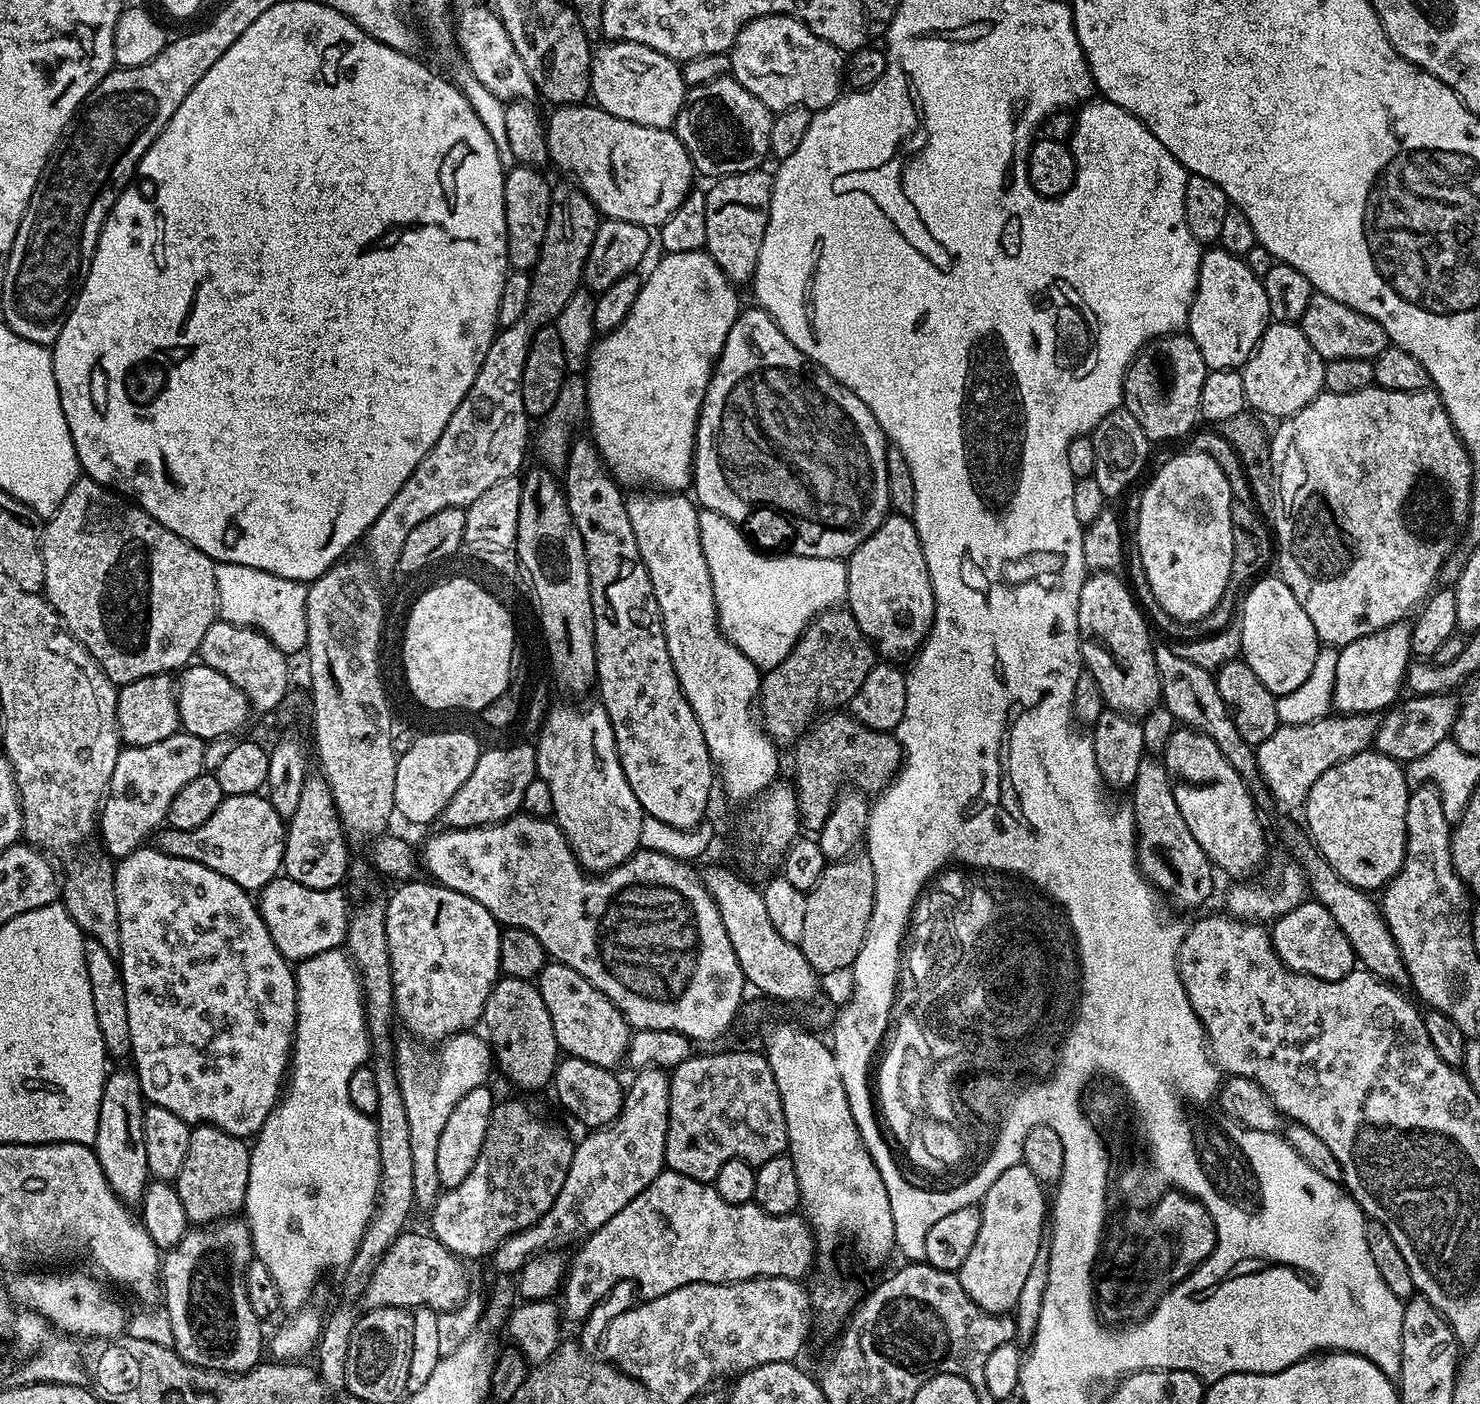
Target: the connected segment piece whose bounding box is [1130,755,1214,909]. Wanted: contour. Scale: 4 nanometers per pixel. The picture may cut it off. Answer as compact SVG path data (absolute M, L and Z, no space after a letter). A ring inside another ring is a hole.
M1145 755L1138 766L1138 778L1132 783L1130 795L1130 807L1136 816L1138 863L1148 883L1167 897L1173 909L1196 908L1206 903L1212 896L1214 865L1202 846L1198 846L1194 834L1190 834L1182 810L1178 810L1178 802L1174 802L1172 780L1163 759Z

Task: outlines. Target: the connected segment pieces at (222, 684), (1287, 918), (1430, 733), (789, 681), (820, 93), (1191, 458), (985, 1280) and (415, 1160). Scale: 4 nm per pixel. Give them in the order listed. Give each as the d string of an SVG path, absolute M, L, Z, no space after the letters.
M201 662L196 666L197 668L189 667L183 673L185 676L178 680L176 709L180 711L183 731L194 734L206 742L235 737L240 734L235 732L243 730L248 714L250 715L247 697L218 670L210 669Z
M1305 899L1290 914L1281 916L1271 925L1270 935L1278 958L1292 972L1301 972L1319 980L1340 981L1346 974L1355 971L1358 961L1349 939L1342 933L1338 922L1334 922L1326 906L1316 899Z
M1452 694L1412 696L1405 704L1397 703L1381 719L1374 741L1375 751L1397 762L1417 760L1422 758L1422 754L1430 754L1430 750L1434 750L1438 742L1451 737L1458 711L1458 700L1457 697L1454 697L1455 695Z
M837 606L820 613L796 639L788 657L763 673L758 716L764 731L777 745L795 745L821 714L831 714L851 705L854 694L866 682L866 674L870 674L877 662L876 649L868 636L862 634L847 607Z
M759 16L750 21L732 43L730 57L732 79L773 113L787 108L829 108L846 84L846 60L841 49L815 36L793 16Z
M1187 450L1181 456L1172 456L1156 472L1156 477L1140 496L1140 513L1136 516L1136 548L1144 567L1144 580L1156 599L1156 604L1172 620L1196 624L1208 620L1218 606L1230 582L1230 566L1234 558L1234 538L1230 526L1230 510L1234 503L1226 474L1206 454Z
M1021 1162L1010 1166L1010 1170L1002 1170L998 1182L985 1194L978 1238L958 1273L962 1290L984 1312L1011 1313L1032 1276L1036 1259L1039 1256L1041 1259L1046 1244L1046 1221L1050 1216L1050 1204L1044 1201L1044 1192L1045 1185Z
M475 1031L458 1032L443 1041L438 1050L426 1050L423 1045L410 1038L399 1039L395 1043L395 1072L401 1090L406 1114L408 1118L409 1143L411 1147L412 1170L416 1174L428 1172L434 1174L437 1170L435 1155L438 1150L439 1135L446 1126L450 1113L457 1106L459 1099L470 1090L481 1087L488 1076L488 1066L491 1067L490 1044L483 1035L475 1036Z

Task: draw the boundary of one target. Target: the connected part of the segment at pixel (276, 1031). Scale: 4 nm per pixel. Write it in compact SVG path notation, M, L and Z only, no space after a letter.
M156 846L148 847L137 848L129 856L123 857L114 868L114 890L120 923L118 963L120 977L126 986L126 1018L130 1018L130 1060L141 1086L141 1094L148 1104L157 1104L170 1110L170 1114L178 1114L178 1118L190 1126L210 1124L231 1136L255 1137L262 1130L267 1115L281 1099L282 1085L290 1068L296 1028L296 977L293 965L274 946L253 897L251 900L248 897L251 895L245 889L198 862L170 856Z

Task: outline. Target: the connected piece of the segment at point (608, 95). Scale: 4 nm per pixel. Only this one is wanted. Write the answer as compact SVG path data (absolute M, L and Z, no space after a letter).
M625 40L604 42L599 47L592 54L591 99L604 112L626 122L671 129L684 105L686 85L681 65L658 50L650 50L650 46Z

